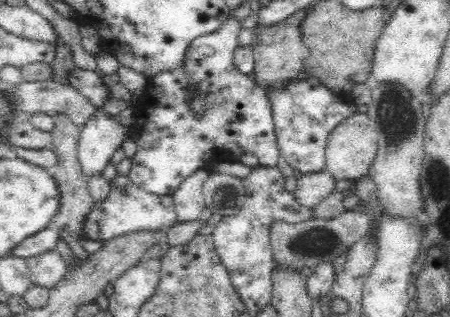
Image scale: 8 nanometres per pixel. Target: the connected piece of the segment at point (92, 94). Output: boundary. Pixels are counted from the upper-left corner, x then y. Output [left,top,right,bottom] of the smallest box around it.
[63,66,110,108]

